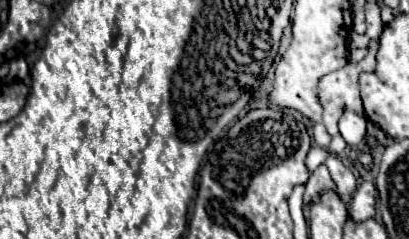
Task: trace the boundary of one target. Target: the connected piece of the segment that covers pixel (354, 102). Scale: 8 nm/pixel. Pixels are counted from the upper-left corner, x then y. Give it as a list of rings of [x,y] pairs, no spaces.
[[[377,41],[369,43],[369,53],[363,57],[357,65],[345,65],[343,69],[325,75],[319,81],[319,101],[325,109],[323,113],[323,125],[333,135],[333,141],[329,145],[329,151],[339,155],[347,147],[343,137],[339,135],[337,121],[343,109],[351,109],[363,115],[361,109],[361,97],[359,97],[359,73],[363,71],[375,71],[375,55],[377,55]]]

